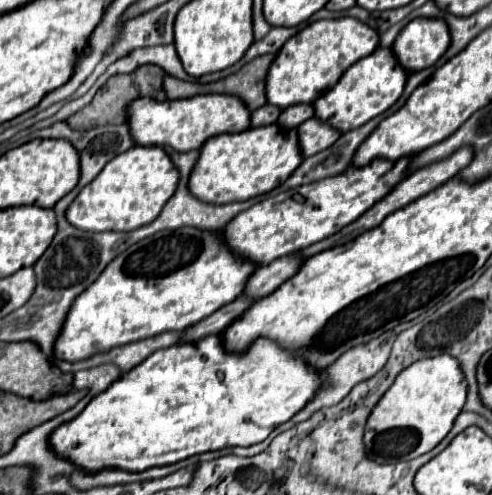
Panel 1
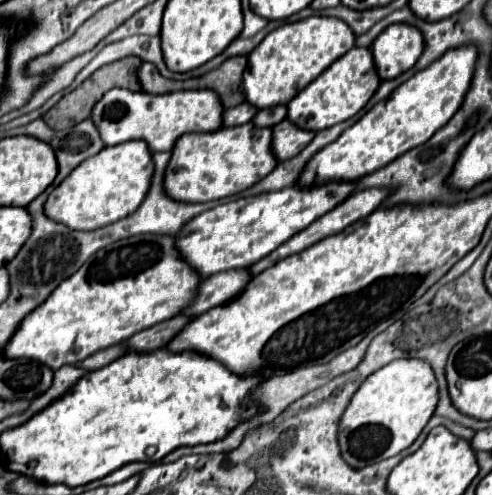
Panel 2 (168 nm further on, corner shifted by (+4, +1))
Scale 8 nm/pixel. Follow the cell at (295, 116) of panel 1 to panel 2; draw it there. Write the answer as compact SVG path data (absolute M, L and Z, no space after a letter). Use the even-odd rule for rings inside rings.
M276 105L272 109L258 109L258 113L256 113L256 117L252 121L258 127L272 127L272 125L280 123L282 119L286 119L286 107Z

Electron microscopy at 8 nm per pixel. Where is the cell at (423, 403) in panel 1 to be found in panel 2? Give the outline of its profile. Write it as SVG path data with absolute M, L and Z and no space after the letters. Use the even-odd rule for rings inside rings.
M396 359L370 373L352 395L338 425L340 455L350 467L384 461L414 443L438 403L438 385L432 367L420 359Z

